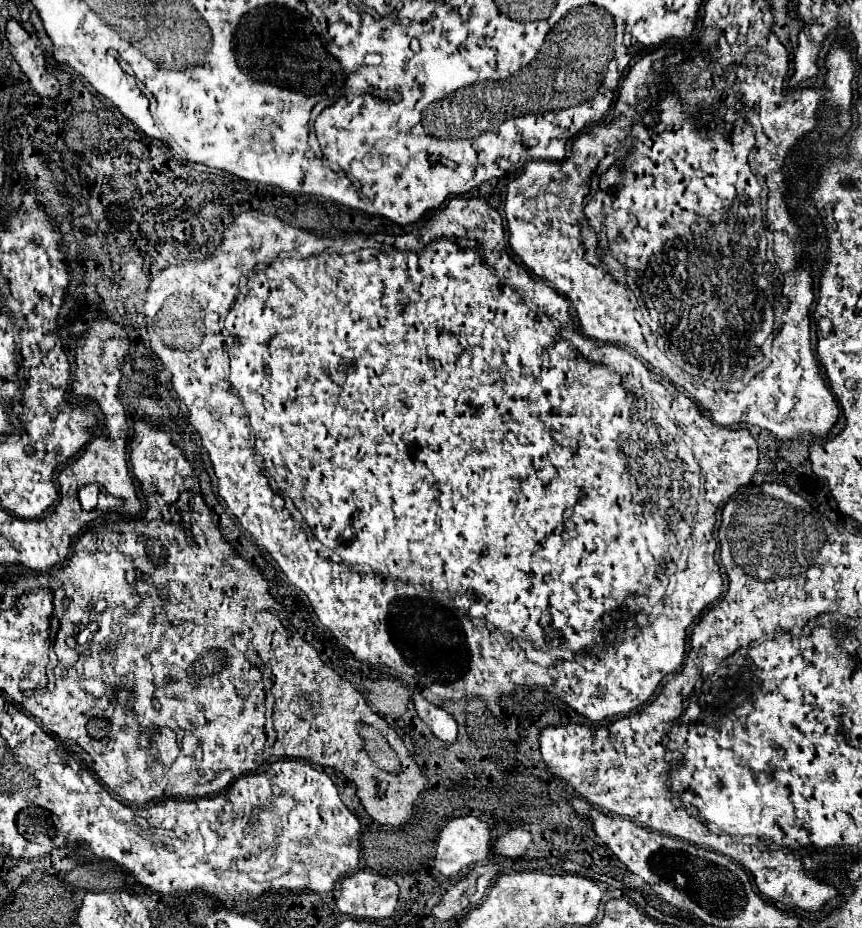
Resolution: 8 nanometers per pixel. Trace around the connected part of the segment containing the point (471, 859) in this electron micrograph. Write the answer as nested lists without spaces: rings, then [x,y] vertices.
[[[475,816],[449,820],[447,826],[439,832],[433,866],[443,876],[455,876],[463,866],[489,858],[491,846],[491,826],[485,820]]]

